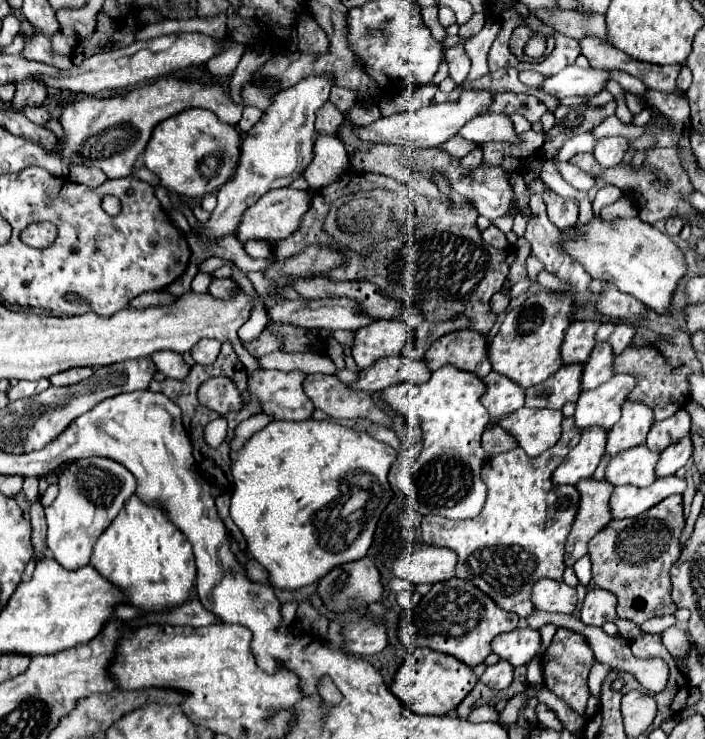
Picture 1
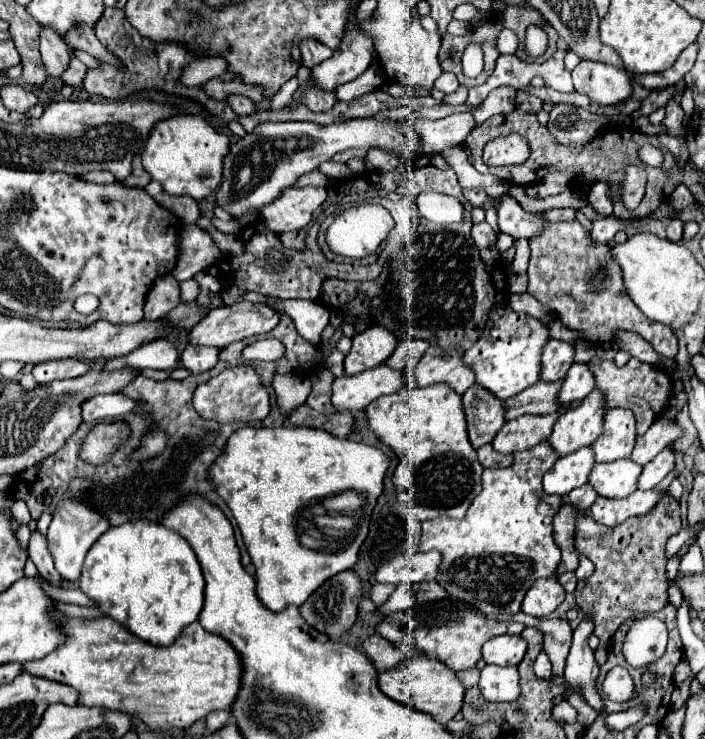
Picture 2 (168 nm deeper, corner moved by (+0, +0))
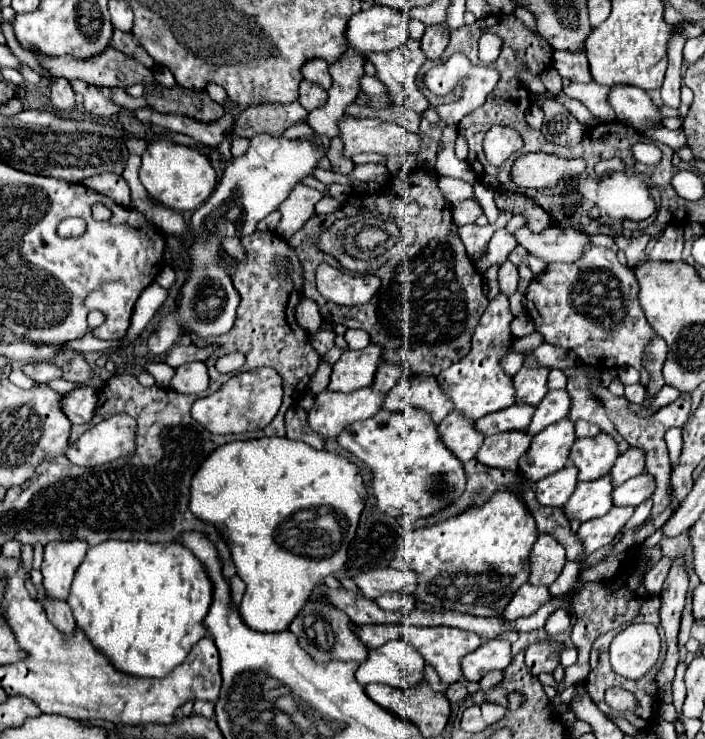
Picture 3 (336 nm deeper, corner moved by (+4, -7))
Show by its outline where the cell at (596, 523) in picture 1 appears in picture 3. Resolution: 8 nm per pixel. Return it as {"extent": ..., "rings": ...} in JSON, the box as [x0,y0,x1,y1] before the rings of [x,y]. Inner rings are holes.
{"extent":[529,534,567,586],"rings":[[[539,534],[537,542],[531,550],[529,584],[551,586],[559,578],[565,562],[567,562],[565,548],[553,536]]]}

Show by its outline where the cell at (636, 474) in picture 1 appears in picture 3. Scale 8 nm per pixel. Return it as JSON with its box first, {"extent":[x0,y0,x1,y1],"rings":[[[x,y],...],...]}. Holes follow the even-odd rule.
{"extent":[563,474,615,522],"rings":[[[609,474],[599,480],[579,482],[577,490],[569,498],[569,502],[563,506],[563,512],[569,520],[577,518],[577,520],[585,522],[591,518],[599,518],[607,510],[613,508],[613,500],[611,500],[613,490],[615,490],[615,486],[611,484]]]}

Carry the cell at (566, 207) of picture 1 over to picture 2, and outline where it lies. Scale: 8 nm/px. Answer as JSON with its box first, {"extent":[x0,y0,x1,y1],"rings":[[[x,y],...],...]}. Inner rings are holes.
{"extent":[527,221,677,367],"rings":[[[561,221],[561,223],[551,223],[547,225],[545,233],[537,239],[529,241],[531,245],[531,261],[529,261],[529,287],[527,291],[541,303],[547,305],[553,315],[567,327],[583,335],[583,339],[591,343],[611,343],[617,331],[633,331],[639,333],[645,341],[653,345],[653,349],[663,357],[659,363],[663,367],[665,359],[673,359],[677,353],[677,337],[671,333],[671,329],[663,323],[655,323],[649,317],[645,317],[639,307],[633,303],[629,297],[625,285],[623,285],[623,273],[617,261],[611,255],[609,245],[595,245],[591,241],[589,231],[583,229],[579,221]]]}

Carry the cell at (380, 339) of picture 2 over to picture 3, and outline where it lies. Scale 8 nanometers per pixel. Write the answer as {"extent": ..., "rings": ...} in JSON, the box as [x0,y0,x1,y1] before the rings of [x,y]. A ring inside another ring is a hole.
{"extent":[329,344,383,392],"rings":[[[369,344],[363,350],[345,350],[343,356],[333,366],[329,390],[353,392],[371,386],[377,366],[381,364],[379,360],[381,354],[383,348],[379,348],[379,344]]]}

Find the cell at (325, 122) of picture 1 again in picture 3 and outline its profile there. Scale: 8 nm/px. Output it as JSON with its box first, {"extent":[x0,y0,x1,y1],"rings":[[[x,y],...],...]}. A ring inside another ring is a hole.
{"extent":[299,80,327,112],"rings":[[[303,80],[303,82],[299,84],[299,104],[301,104],[307,112],[323,106],[325,100],[327,100],[327,92],[325,92],[323,88],[319,88],[319,86],[315,86],[315,84],[307,82],[307,80]]]}

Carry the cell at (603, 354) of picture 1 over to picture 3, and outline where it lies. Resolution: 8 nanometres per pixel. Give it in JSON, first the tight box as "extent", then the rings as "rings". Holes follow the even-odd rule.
{"extent":[527,388,571,434],"rings":[[[565,388],[547,392],[547,396],[541,400],[541,404],[535,410],[535,416],[533,416],[527,432],[539,434],[547,426],[563,420],[569,410],[571,410],[571,396],[567,396]]]}

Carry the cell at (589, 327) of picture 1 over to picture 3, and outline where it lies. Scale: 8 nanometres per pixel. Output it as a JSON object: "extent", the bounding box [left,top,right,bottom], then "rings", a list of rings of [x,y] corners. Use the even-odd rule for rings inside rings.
{"extent":[513,366,549,404],"rings":[[[521,366],[521,370],[513,376],[515,388],[517,388],[517,402],[527,402],[527,404],[539,404],[543,396],[549,392],[547,388],[547,376],[549,368],[537,366],[537,368],[527,368]]]}

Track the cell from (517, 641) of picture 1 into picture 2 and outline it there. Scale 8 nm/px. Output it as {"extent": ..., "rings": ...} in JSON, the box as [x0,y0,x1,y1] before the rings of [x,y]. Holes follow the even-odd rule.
{"extent":[481,635,527,665],"rings":[[[521,635],[491,637],[481,649],[483,659],[493,665],[519,665],[525,651],[527,643],[523,641]]]}

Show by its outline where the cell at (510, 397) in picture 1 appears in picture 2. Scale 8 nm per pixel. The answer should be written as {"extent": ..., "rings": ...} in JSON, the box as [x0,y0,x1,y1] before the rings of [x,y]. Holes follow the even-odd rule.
{"extent":[463,385,505,449],"rings":[[[479,385],[467,389],[463,395],[463,409],[467,419],[467,435],[473,449],[491,443],[495,433],[505,423],[503,401],[491,397],[491,393],[487,393],[487,389],[479,389]]]}

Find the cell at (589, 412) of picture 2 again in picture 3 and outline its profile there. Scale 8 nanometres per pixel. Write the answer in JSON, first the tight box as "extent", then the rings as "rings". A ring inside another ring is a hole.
{"extent":[519,420,575,482],"rings":[[[559,420],[535,434],[527,454],[519,460],[521,472],[529,482],[537,482],[567,466],[571,444],[575,444],[575,424],[571,420]]]}

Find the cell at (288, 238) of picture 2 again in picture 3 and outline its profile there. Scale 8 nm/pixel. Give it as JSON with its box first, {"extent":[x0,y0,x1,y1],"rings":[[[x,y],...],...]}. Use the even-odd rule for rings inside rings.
{"extent":[287,166,489,376],"rings":[[[421,166],[415,174],[417,178],[423,178],[417,180],[417,186],[423,188],[423,202],[421,194],[413,194],[413,204],[421,206],[419,216],[415,218],[415,236],[411,236],[411,240],[407,236],[407,240],[403,238],[399,242],[395,238],[389,260],[375,272],[375,276],[381,278],[381,286],[367,304],[337,306],[327,302],[315,288],[315,266],[319,262],[313,258],[319,254],[319,250],[309,246],[309,243],[320,233],[325,215],[313,215],[287,242],[291,248],[299,250],[299,260],[305,268],[303,294],[317,302],[325,320],[329,314],[331,322],[343,322],[347,328],[365,330],[371,336],[371,342],[385,346],[385,362],[399,360],[401,364],[409,366],[413,374],[435,376],[449,368],[455,360],[467,356],[471,336],[489,300],[483,292],[483,276],[469,260],[459,236],[453,232],[451,202],[447,196],[443,196],[437,184],[439,174],[427,166]]]}

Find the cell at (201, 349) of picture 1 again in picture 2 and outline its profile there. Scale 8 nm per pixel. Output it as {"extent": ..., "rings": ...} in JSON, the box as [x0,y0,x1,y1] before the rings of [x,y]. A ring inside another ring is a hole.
{"extent":[181,345,219,375],"rings":[[[189,345],[181,353],[181,361],[183,361],[183,367],[191,375],[197,375],[197,373],[203,373],[203,371],[209,371],[211,367],[215,367],[217,355],[219,355],[219,349],[215,349],[215,347],[191,347]]]}

